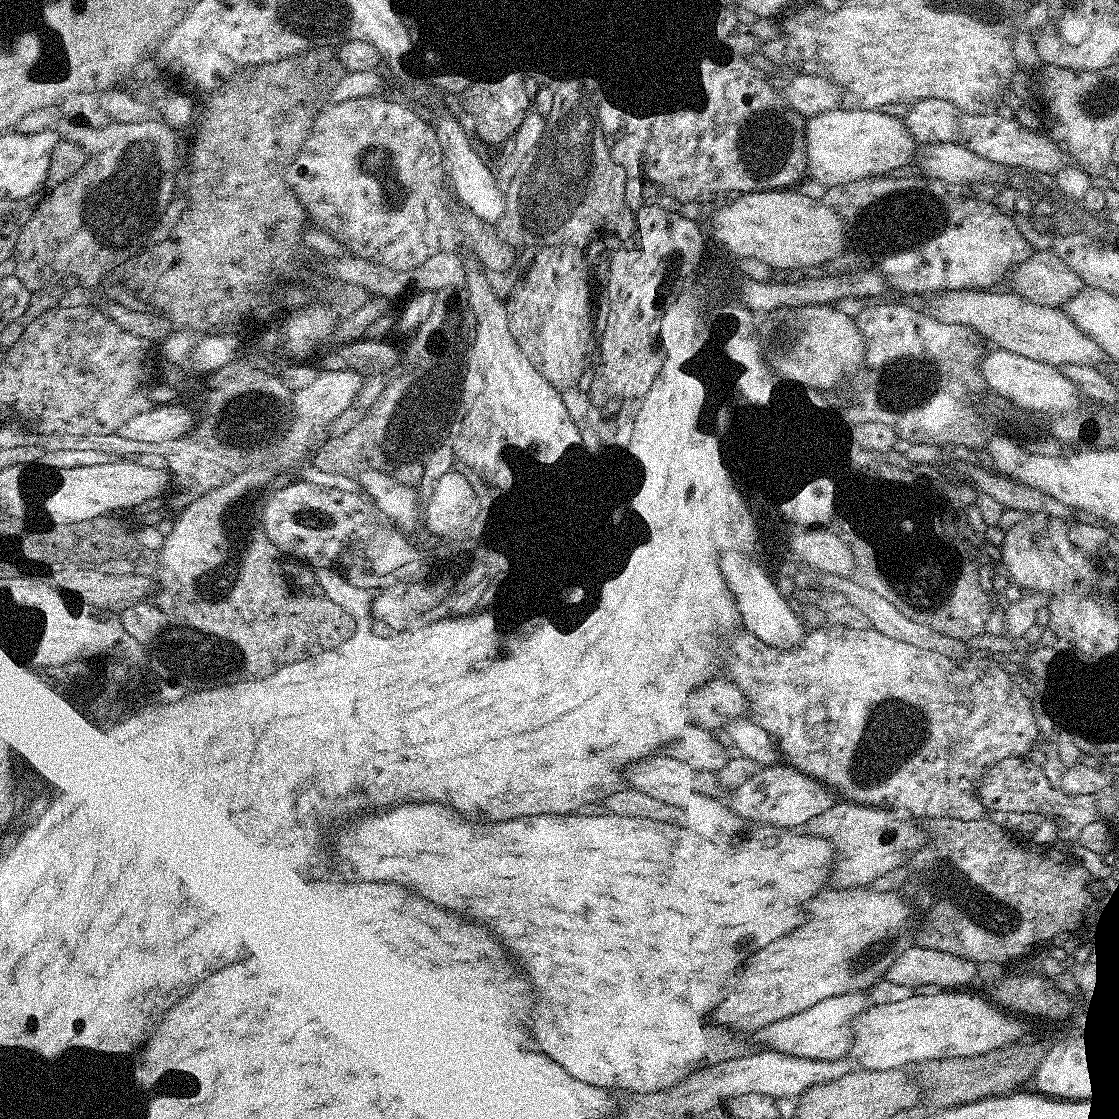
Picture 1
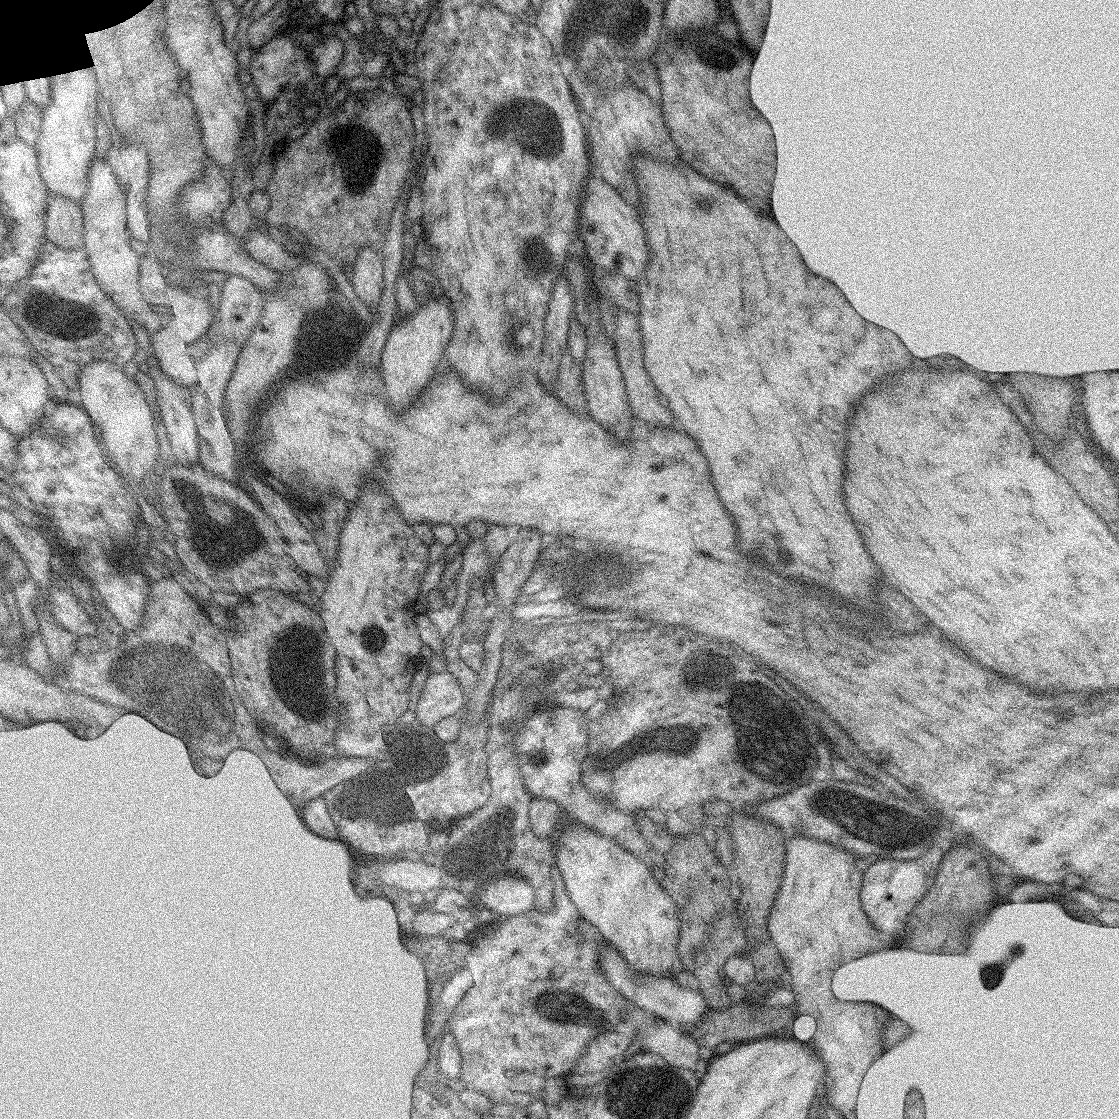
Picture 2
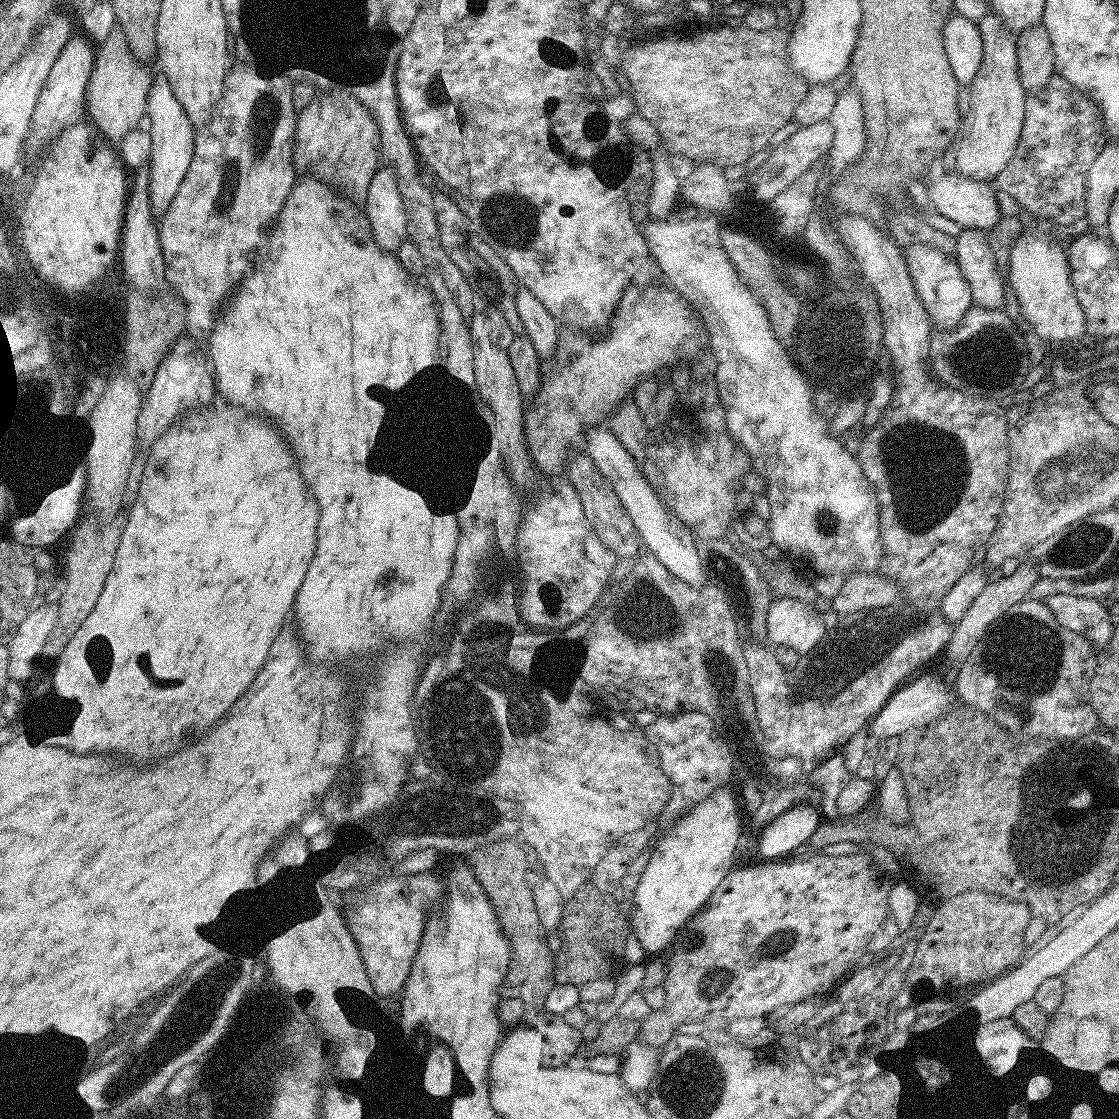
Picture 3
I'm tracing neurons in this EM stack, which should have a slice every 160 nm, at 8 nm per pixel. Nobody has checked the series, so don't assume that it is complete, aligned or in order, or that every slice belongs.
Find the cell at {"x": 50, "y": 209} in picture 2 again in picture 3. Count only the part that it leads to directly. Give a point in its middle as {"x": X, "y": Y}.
{"x": 1036, "y": 67}

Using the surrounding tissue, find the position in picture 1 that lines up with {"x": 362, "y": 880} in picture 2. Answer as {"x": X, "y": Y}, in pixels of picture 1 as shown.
{"x": 373, "y": 315}

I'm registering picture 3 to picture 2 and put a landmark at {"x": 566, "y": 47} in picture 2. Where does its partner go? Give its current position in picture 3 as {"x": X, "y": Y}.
{"x": 391, "y": 18}

